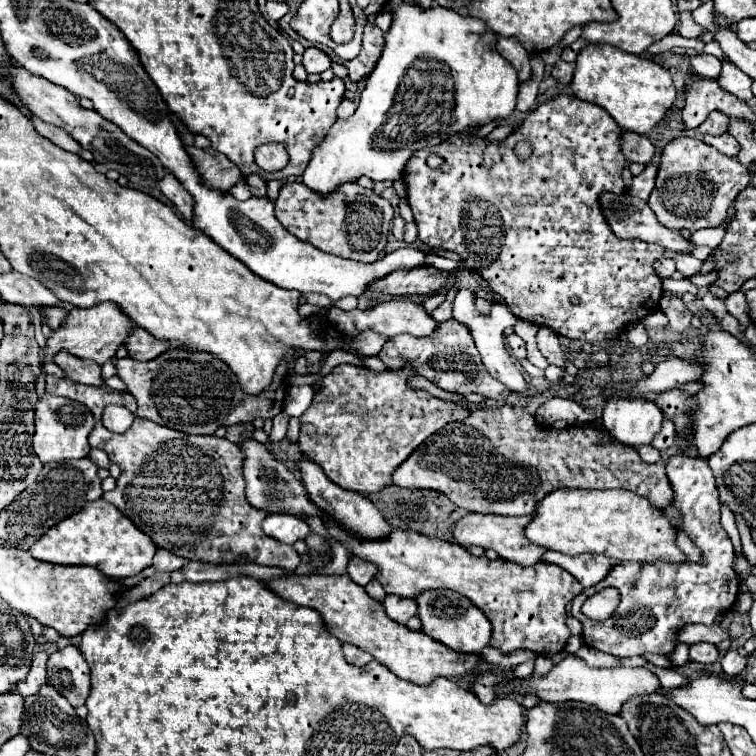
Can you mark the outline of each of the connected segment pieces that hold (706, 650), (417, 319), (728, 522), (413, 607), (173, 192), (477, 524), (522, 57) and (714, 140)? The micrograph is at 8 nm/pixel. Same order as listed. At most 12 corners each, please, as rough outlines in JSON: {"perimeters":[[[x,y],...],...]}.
{"perimeters":[[[695,643],[689,647],[689,659],[711,665],[719,659],[713,643]],[[393,299],[373,309],[329,309],[345,335],[429,337],[437,321],[423,305]],[[721,503],[721,525],[729,533],[733,547],[741,551],[733,511]],[[387,595],[385,613],[395,623],[405,625],[415,613],[413,599]],[[173,173],[163,177],[161,191],[191,221],[195,203]],[[469,513],[453,527],[459,545],[493,549],[535,565],[547,549],[527,541],[533,515]],[[499,37],[497,51],[517,69],[519,81],[531,79],[527,51],[517,39]],[[729,133],[705,135],[703,141],[723,155],[735,157],[737,143]]]}

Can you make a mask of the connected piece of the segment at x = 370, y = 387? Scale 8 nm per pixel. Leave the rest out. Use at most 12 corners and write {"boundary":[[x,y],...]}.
{"boundary":[[337,365],[301,417],[301,455],[361,495],[461,405],[409,367]]}

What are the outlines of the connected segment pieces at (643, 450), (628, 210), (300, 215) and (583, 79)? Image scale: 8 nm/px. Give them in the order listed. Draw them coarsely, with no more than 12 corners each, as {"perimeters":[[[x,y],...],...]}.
{"perimeters":[[[650,445],[638,446],[640,457],[647,463],[657,462],[660,452]],[[603,193],[601,209],[621,239],[689,253],[683,233],[663,227],[631,193]],[[285,183],[275,217],[325,253],[373,263],[393,207],[359,183]],[[611,45],[581,49],[569,87],[639,135],[677,95],[667,69]]]}

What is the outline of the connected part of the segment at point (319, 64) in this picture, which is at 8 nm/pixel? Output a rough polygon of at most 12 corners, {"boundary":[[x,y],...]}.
{"boundary":[[309,47],[303,53],[307,73],[323,73],[331,67],[325,51]]}

